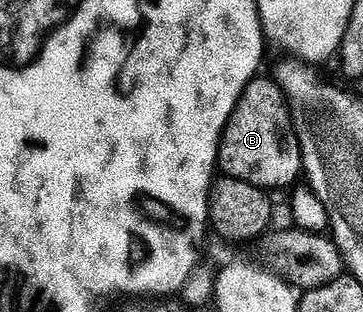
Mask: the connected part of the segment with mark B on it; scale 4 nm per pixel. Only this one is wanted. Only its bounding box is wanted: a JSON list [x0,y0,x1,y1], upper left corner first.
[216,76,304,192]

